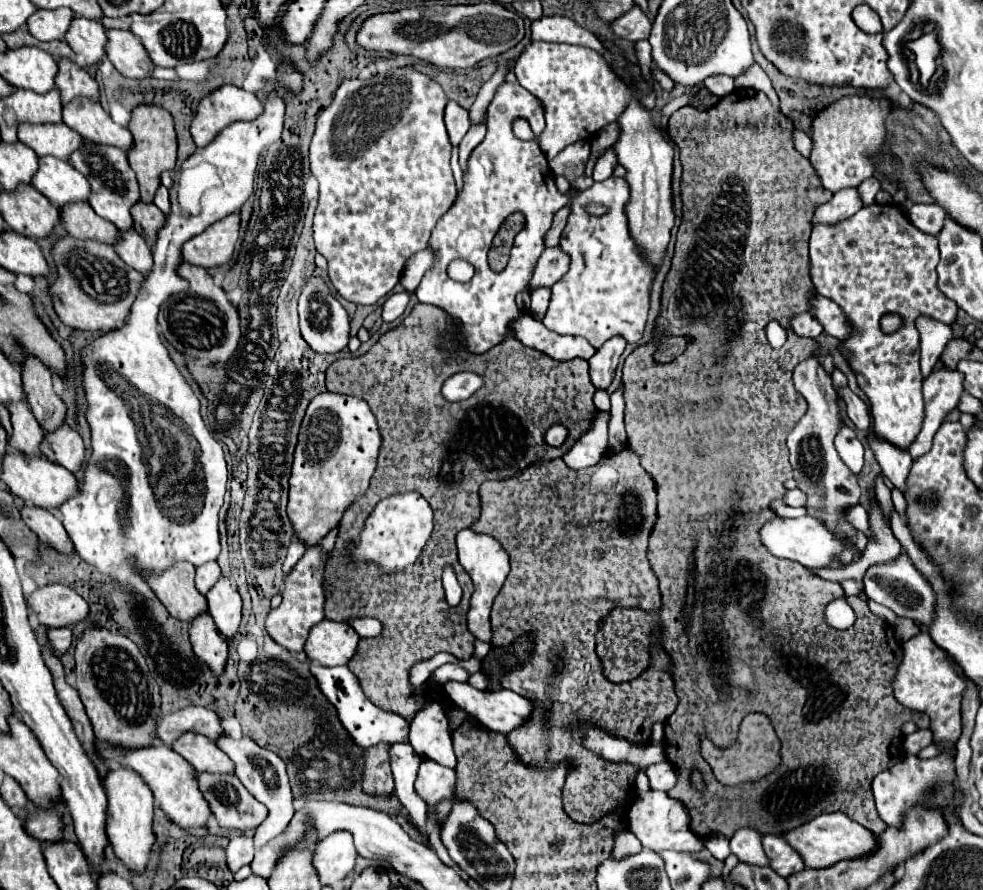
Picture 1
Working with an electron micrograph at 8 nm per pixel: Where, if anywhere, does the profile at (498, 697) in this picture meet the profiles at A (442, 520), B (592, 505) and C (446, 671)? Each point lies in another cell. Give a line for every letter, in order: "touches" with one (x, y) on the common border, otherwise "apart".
A: touches (454, 703)
B: touches (514, 691)
C: touches (454, 680)

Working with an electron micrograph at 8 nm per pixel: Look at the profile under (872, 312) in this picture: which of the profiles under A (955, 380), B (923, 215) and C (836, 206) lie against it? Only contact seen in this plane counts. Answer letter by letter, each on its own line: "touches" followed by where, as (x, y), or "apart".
A: touches (922, 412)
B: touches (919, 228)
C: touches (838, 219)

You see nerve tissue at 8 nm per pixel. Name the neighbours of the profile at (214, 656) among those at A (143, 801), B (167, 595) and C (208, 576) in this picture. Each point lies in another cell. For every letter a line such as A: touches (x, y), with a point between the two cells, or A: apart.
A: apart
B: touches (197, 616)
C: apart

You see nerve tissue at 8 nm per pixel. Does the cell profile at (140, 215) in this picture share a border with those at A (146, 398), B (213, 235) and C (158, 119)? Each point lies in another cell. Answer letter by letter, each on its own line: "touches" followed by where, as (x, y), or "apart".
A: touches (159, 230)
B: apart
C: touches (145, 202)

